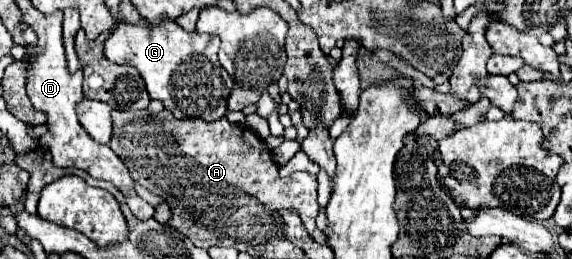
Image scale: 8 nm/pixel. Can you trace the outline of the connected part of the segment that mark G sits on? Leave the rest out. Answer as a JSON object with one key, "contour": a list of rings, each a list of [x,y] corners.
{"contour":[[[142,18],[138,24],[118,22],[104,44],[104,56],[110,62],[134,66],[144,78],[150,98],[164,102],[166,110],[170,110],[176,118],[202,118],[206,122],[214,122],[226,114],[226,98],[230,96],[230,90],[234,86],[230,74],[218,62],[218,46],[220,46],[218,36],[186,32],[174,20],[168,18],[162,18],[160,24],[150,24],[148,20]]]}

